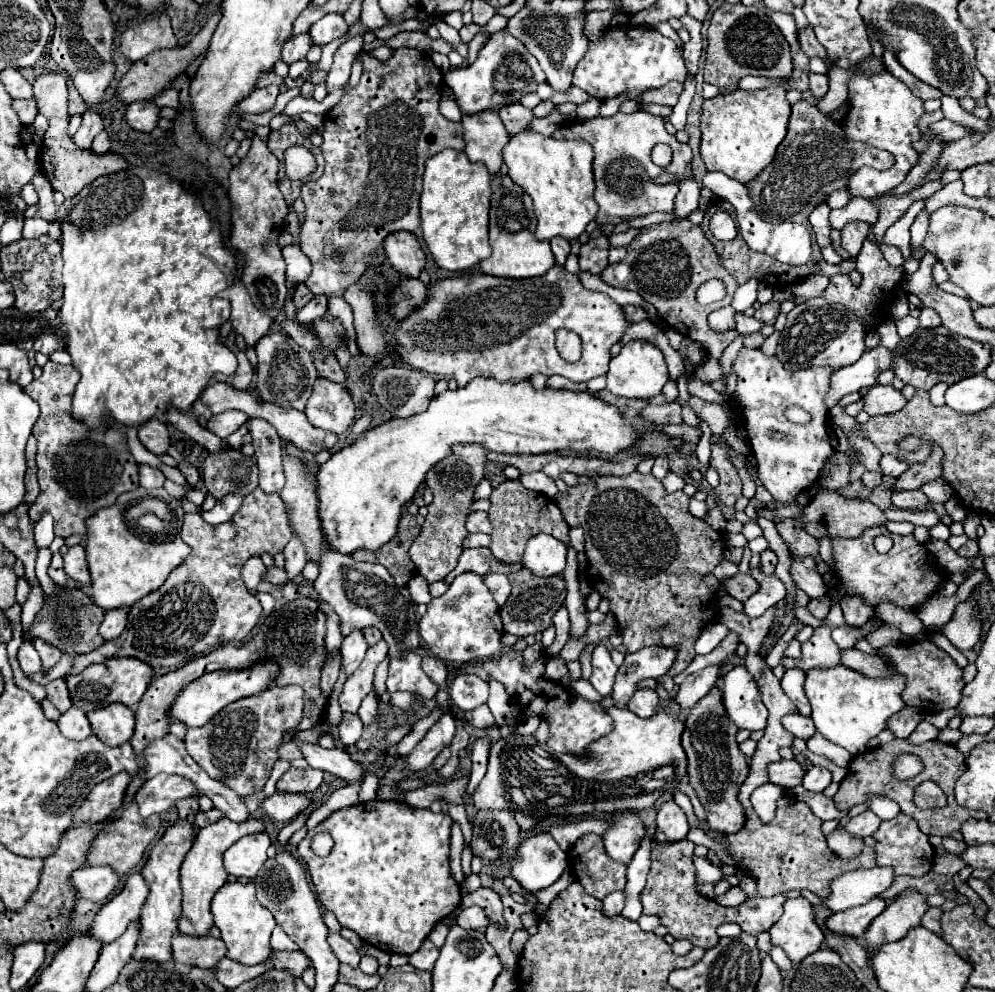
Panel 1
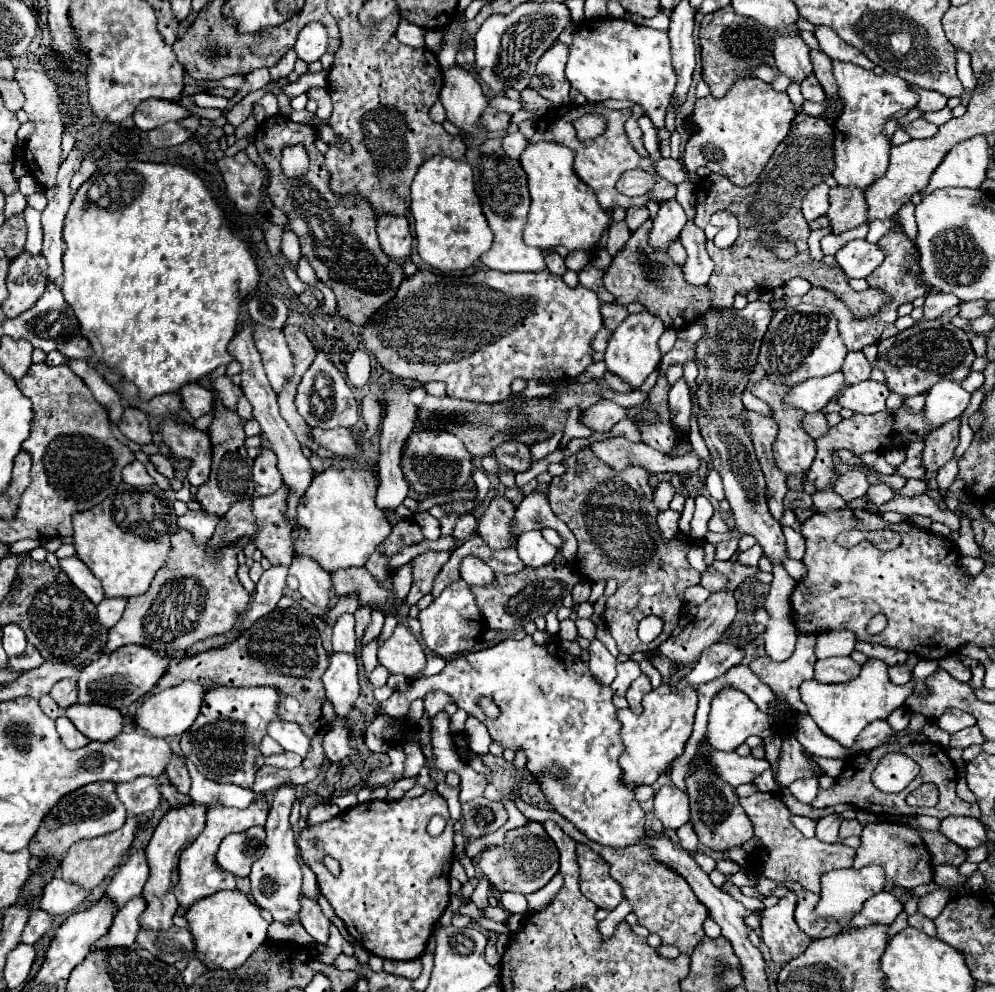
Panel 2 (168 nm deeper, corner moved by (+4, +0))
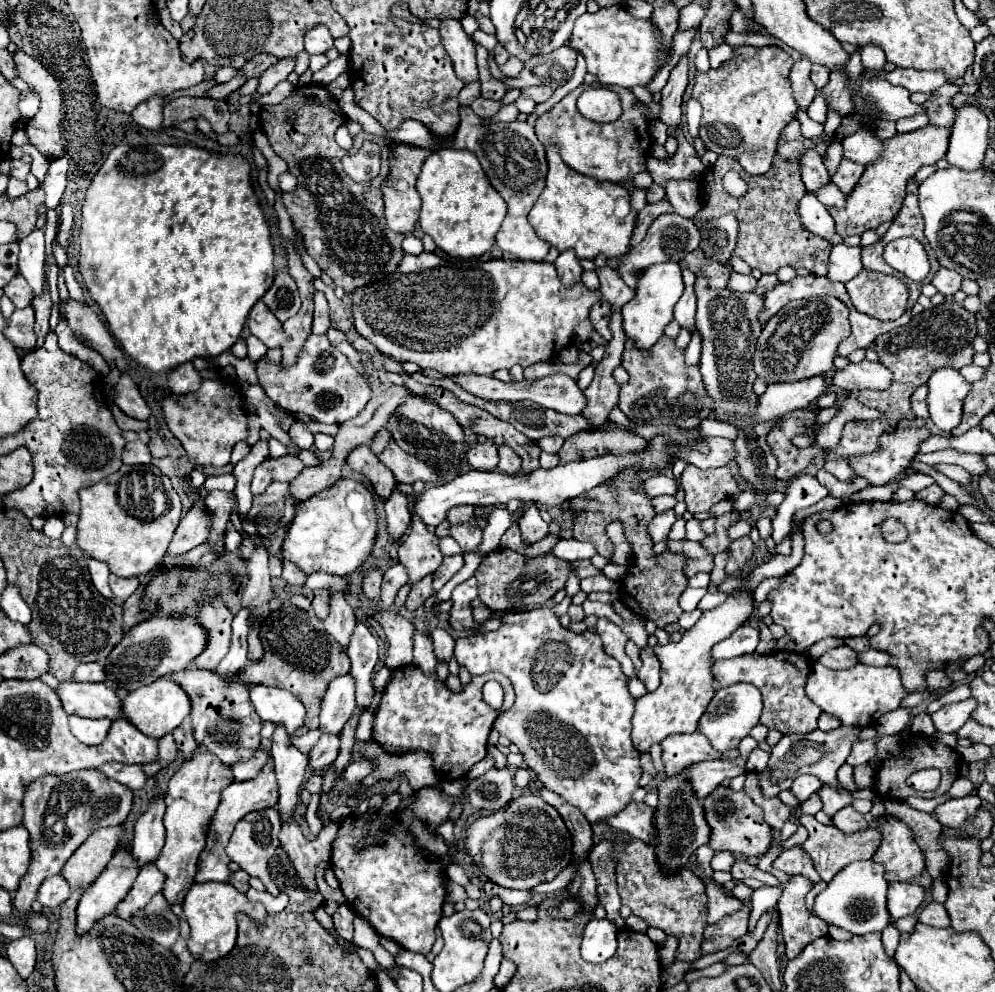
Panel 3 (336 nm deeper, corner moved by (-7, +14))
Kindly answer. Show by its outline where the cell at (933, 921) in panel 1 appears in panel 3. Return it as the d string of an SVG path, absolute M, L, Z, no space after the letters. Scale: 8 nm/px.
M930 902L920 910L920 922L934 926L934 928L948 928L950 926L948 912L946 912L944 904L938 904L938 902Z

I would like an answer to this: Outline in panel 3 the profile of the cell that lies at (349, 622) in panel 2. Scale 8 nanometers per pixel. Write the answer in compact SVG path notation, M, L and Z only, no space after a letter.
M356 620L356 630L352 632L348 656L352 662L350 674L356 678L356 704L368 708L375 695L372 677L379 661L379 645L377 638L360 620Z

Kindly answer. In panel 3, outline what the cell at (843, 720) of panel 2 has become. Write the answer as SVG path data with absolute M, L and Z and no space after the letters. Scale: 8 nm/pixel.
M820 662L812 664L812 672L806 682L806 694L826 714L832 714L834 718L838 718L842 726L876 724L876 720L882 714L896 710L902 704L902 700L908 696L900 680L900 672L894 666L876 668L876 666L856 664L850 670L828 670L820 666Z

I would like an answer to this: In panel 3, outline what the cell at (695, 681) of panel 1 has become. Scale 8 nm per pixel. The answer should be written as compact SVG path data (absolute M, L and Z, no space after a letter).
M742 624L738 630L732 632L732 636L728 636L726 640L718 642L712 648L712 658L726 660L726 658L752 654L756 646L758 646L758 630L752 628L750 624Z

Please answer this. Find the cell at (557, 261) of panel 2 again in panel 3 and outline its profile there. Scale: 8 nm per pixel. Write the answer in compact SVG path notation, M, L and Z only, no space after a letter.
M564 250L564 252L560 252L560 256L556 258L554 266L556 266L556 270L558 270L560 280L562 280L566 286L572 286L572 284L580 282L582 266L580 266L576 254L572 254L572 250Z

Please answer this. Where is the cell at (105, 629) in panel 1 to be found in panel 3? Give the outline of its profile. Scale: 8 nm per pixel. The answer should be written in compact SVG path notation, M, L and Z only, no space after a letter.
M110 576L110 588L114 592L114 598L118 602L126 602L140 586L138 578L118 578L118 576Z

